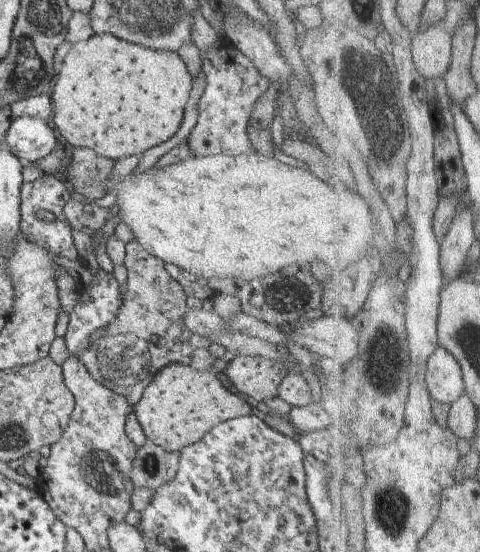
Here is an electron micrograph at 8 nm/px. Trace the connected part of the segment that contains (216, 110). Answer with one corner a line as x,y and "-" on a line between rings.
228,39
200,51
207,82
203,95
198,98
198,122
188,138
192,153
194,156
239,156
254,151
247,134
251,111
271,81

